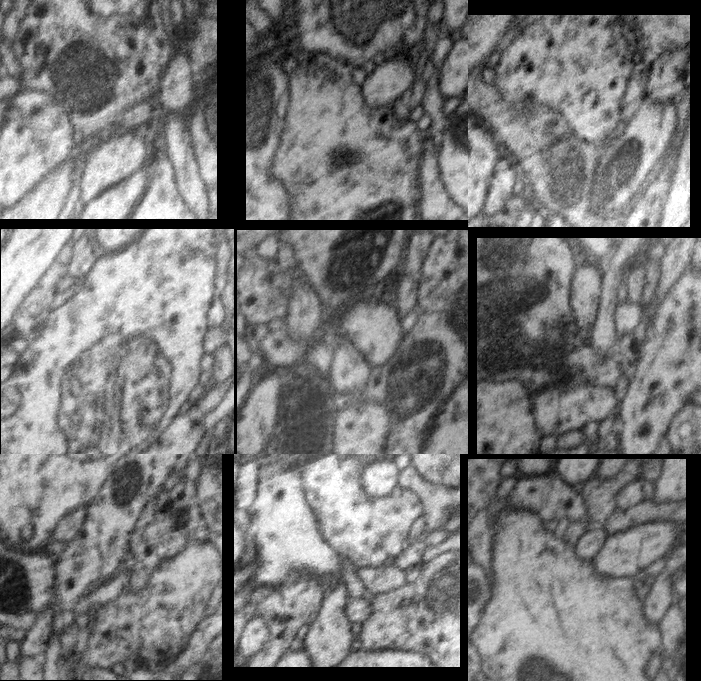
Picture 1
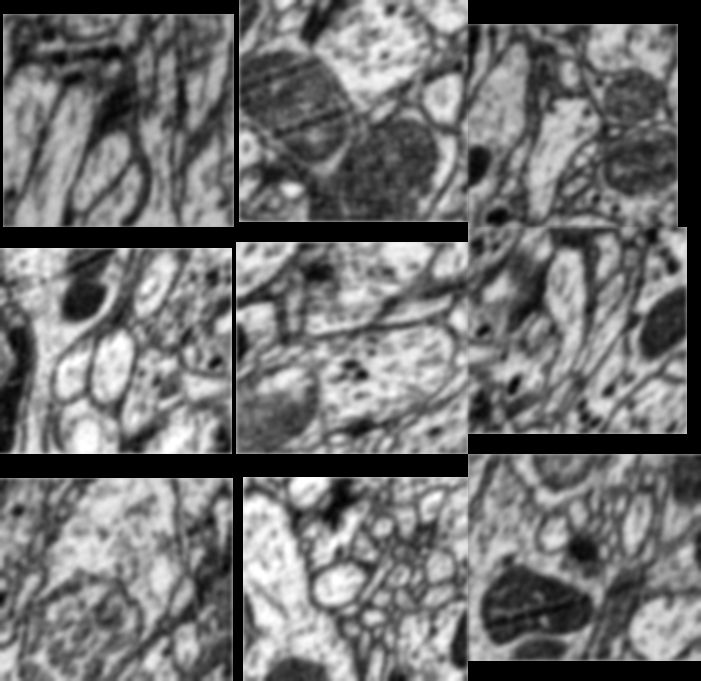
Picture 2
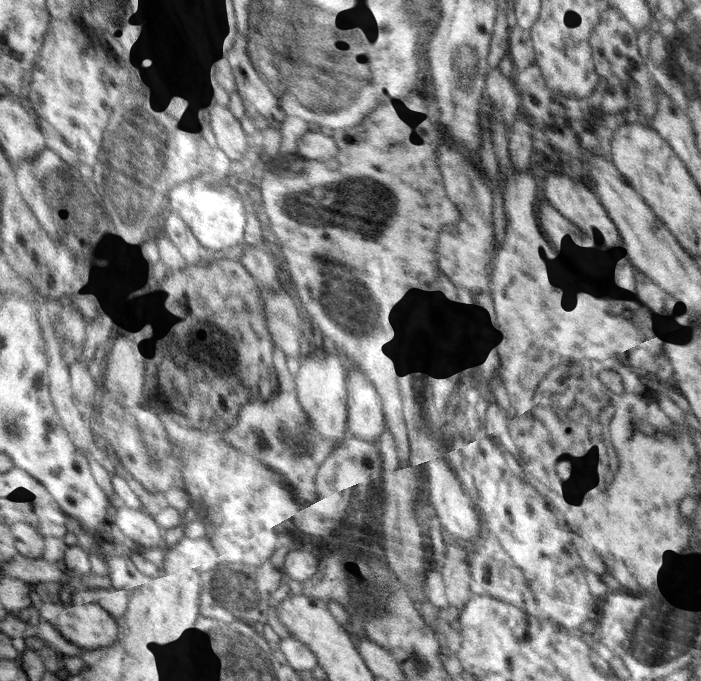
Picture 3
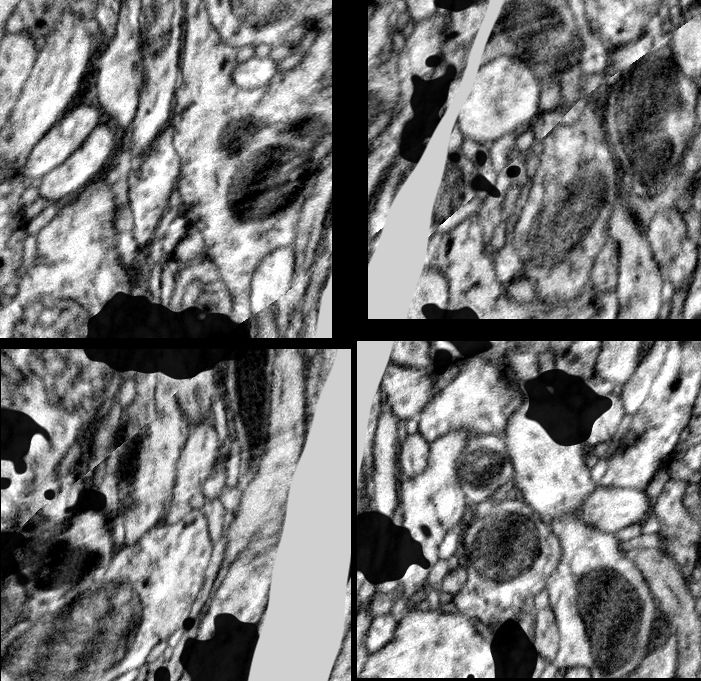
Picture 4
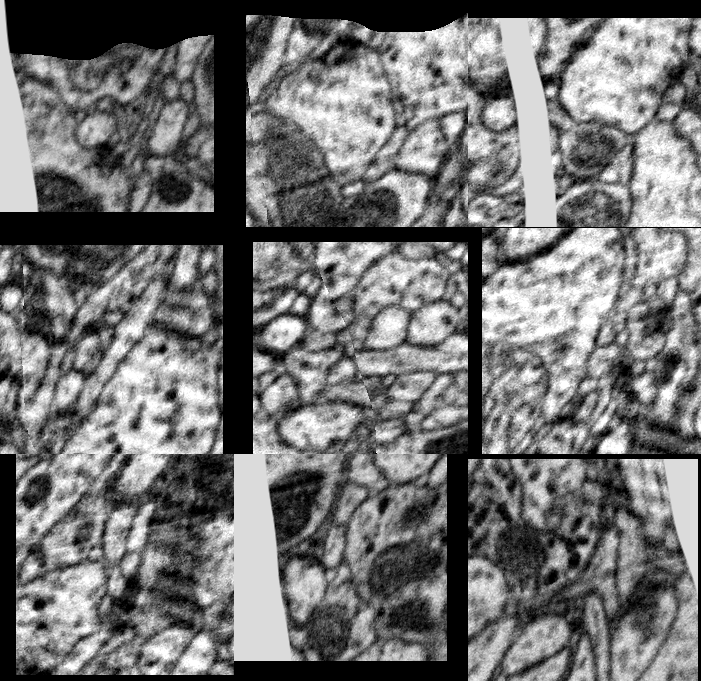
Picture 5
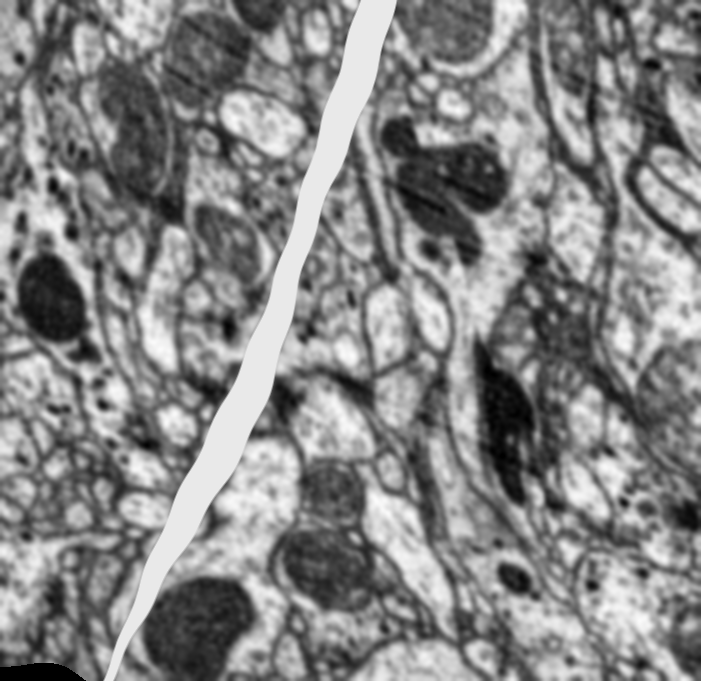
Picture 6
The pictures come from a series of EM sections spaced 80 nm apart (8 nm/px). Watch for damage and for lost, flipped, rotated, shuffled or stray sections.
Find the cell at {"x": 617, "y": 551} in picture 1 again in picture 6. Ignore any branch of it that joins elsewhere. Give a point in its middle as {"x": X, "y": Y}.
{"x": 153, "y": 511}

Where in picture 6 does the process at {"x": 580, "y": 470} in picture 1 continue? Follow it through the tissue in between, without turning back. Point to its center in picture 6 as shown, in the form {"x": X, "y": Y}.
{"x": 179, "y": 426}

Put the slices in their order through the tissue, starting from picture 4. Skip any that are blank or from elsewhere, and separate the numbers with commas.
4, 6, 2, 3, 5, 1

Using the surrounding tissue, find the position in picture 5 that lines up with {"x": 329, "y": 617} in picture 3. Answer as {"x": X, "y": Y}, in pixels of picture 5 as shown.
{"x": 226, "y": 603}

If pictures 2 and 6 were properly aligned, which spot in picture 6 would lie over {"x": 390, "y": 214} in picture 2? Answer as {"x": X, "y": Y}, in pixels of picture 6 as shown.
{"x": 131, "y": 151}

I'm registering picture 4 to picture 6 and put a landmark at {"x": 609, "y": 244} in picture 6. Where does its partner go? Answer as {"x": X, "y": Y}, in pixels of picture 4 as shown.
{"x": 126, "y": 205}

